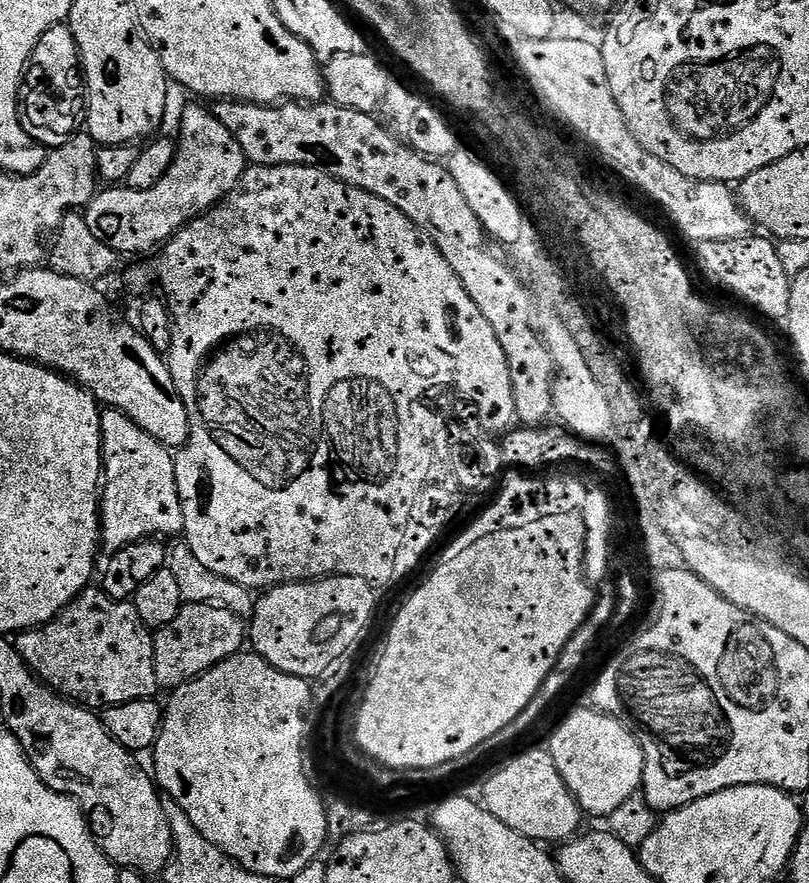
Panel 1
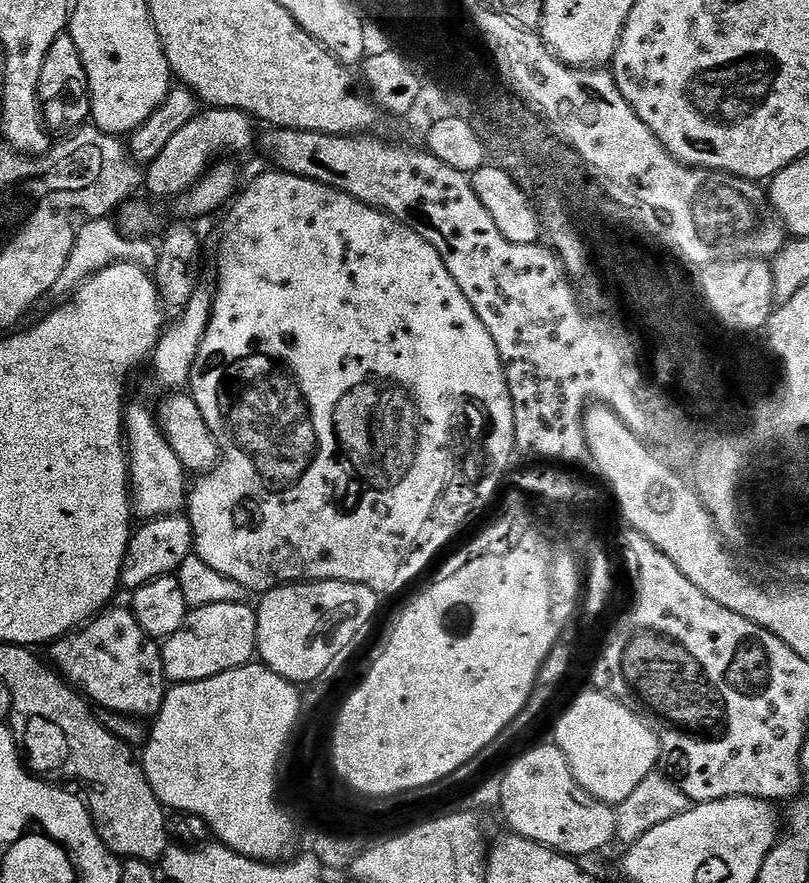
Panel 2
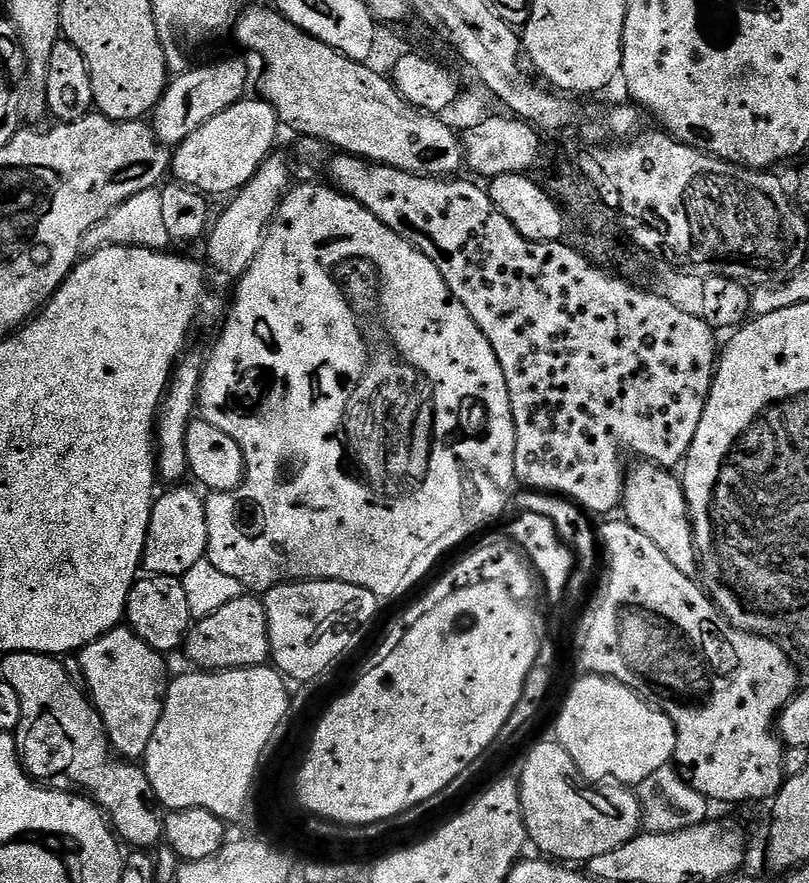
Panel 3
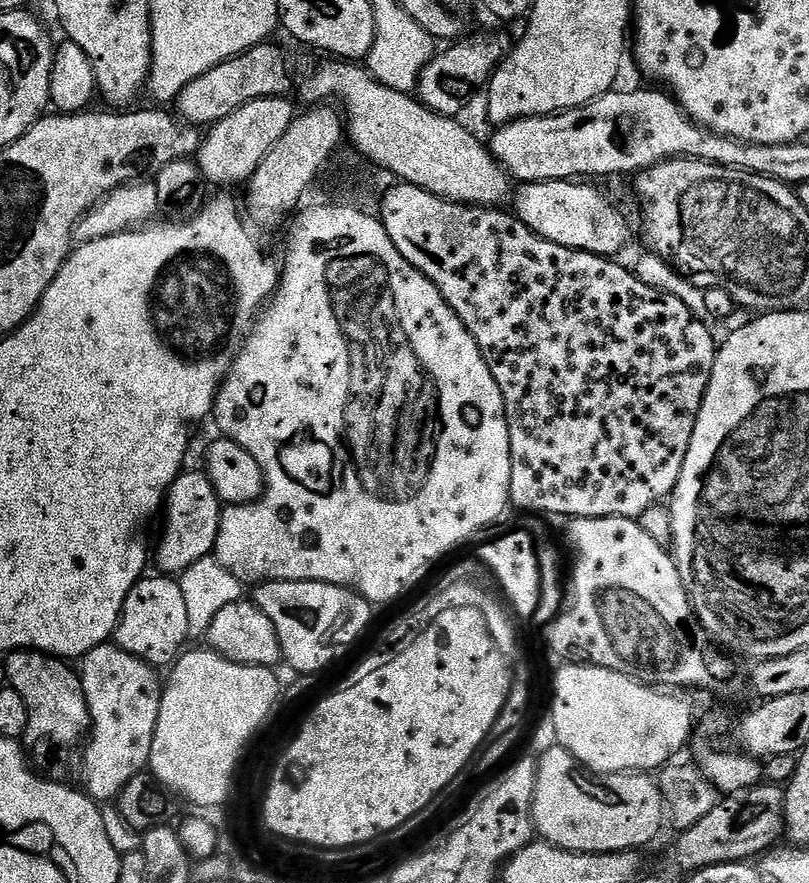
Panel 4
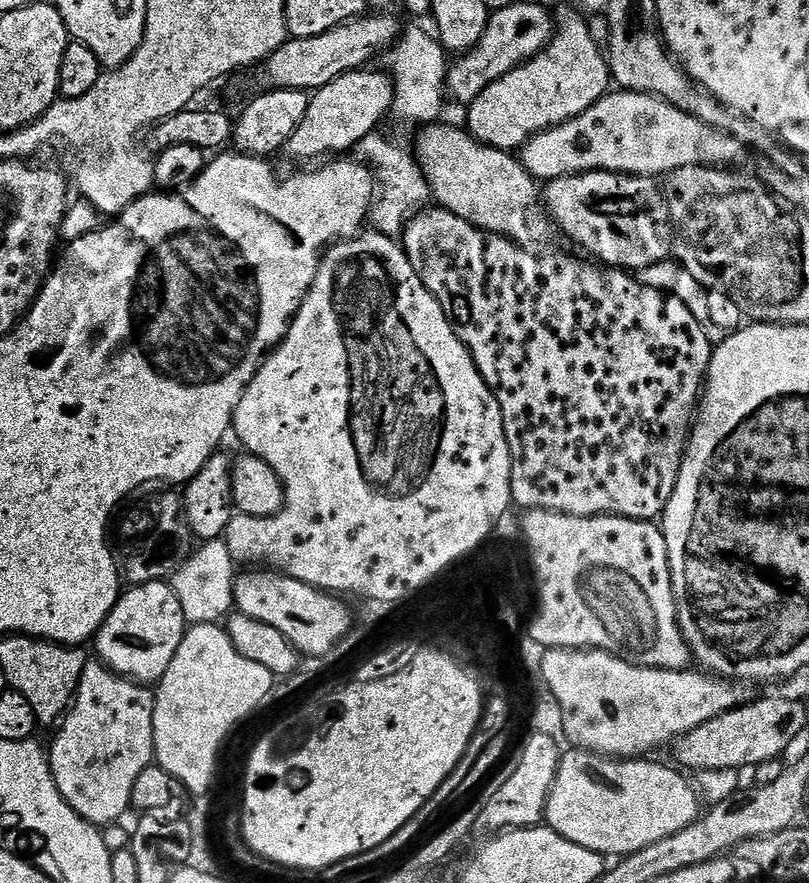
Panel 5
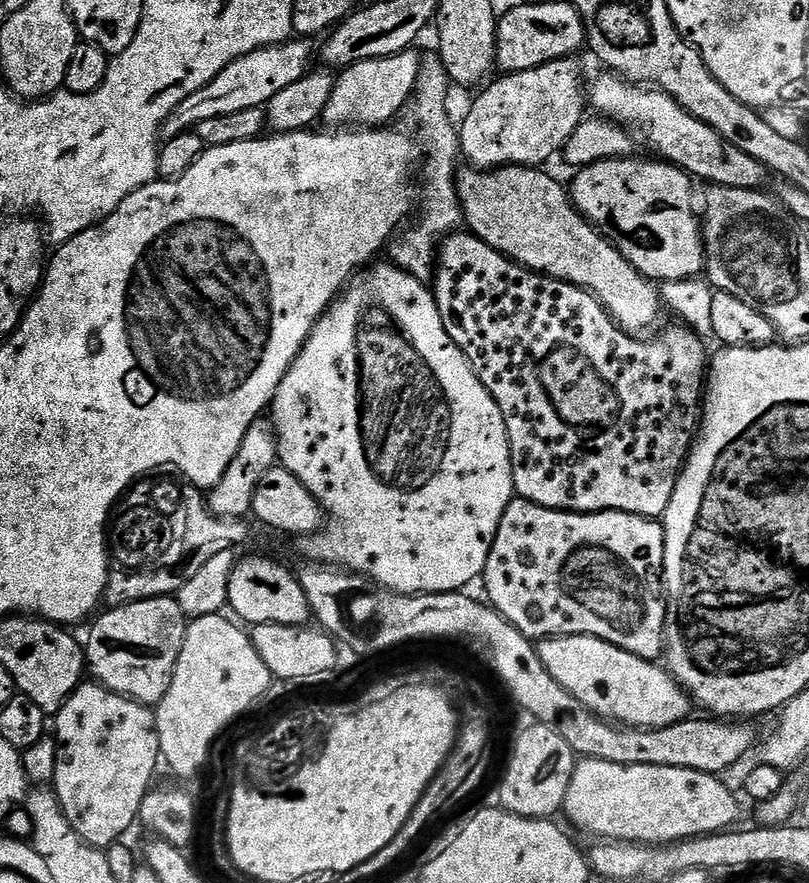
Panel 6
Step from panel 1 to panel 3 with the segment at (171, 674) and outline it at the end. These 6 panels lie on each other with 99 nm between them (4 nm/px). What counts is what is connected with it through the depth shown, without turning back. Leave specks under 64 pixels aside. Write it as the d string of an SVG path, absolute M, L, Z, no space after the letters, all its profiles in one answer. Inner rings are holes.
M245 594L234 602L226 602L222 610L214 610L214 614L195 621L188 639L182 645L182 652L188 655L188 660L192 663L189 665L193 669L206 672L225 672L231 668L258 668L267 665L272 647L263 599Z

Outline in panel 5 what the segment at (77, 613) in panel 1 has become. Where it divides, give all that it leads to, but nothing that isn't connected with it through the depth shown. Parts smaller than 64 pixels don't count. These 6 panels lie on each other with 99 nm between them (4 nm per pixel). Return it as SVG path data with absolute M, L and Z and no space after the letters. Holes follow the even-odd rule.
M89 659L84 667L72 706L59 725L60 733L52 744L52 752L50 748L50 763L62 798L92 824L112 824L130 812L134 786L140 775L154 764L155 705L151 687L119 676L99 659Z

